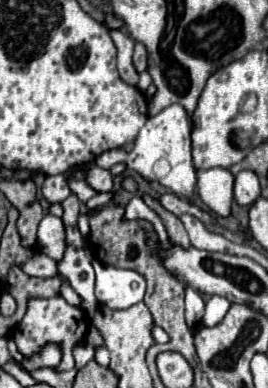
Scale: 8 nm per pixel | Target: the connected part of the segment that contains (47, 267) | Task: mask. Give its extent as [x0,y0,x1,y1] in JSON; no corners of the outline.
[22,252,56,278]

